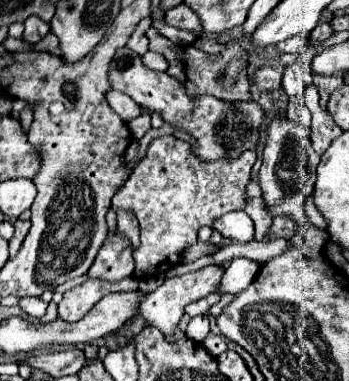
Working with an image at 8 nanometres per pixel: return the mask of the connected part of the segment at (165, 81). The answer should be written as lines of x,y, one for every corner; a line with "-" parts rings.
121,47
117,51
117,55
111,63
109,81
111,81
113,89
127,93
143,109
147,109
151,113
159,113
165,123
195,137
197,145
193,147
193,153
197,157
201,157
201,161
217,161
217,159
225,159
225,157
237,159
243,151
257,147
259,129
265,119
265,113
255,101
229,103
229,101
221,101
221,99
209,97
209,95
191,97
185,93
183,83
169,77
167,73
157,73
157,71
147,69
141,63
141,57
127,47

